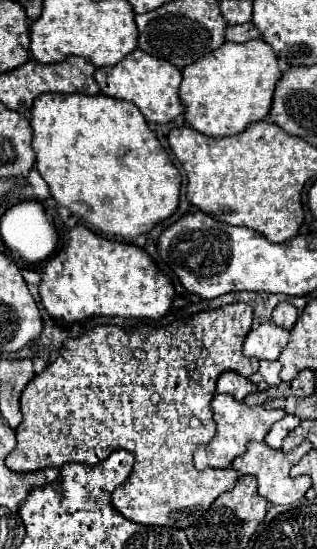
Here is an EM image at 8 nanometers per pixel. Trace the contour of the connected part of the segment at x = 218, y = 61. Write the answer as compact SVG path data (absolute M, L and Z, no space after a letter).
M248 40L246 44L224 42L218 50L182 68L180 102L184 106L184 120L208 136L234 136L268 114L278 78L276 54L264 40Z

